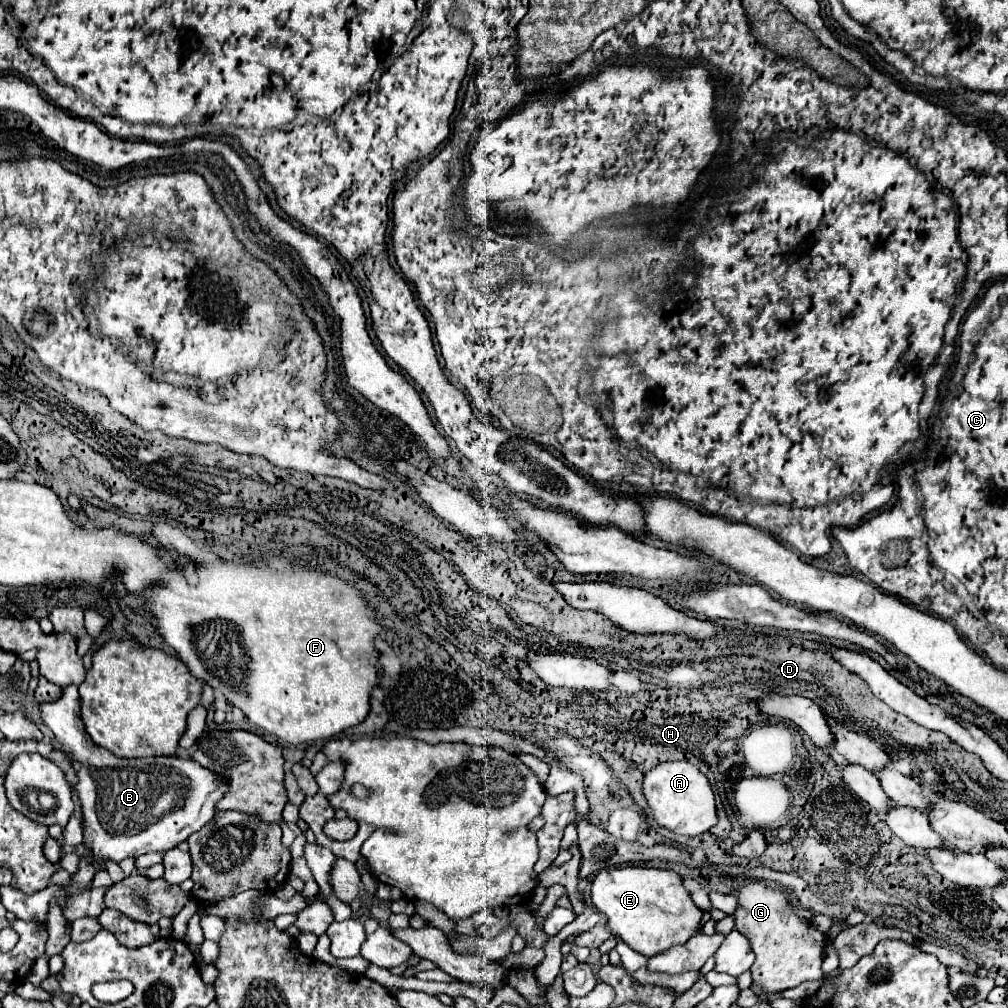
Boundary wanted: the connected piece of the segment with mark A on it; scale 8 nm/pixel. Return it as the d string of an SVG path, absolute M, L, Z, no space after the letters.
M688 761L660 763L652 771L648 771L646 779L644 779L644 795L646 795L648 805L654 811L654 819L662 827L666 827L678 835L696 837L696 835L710 831L718 823L712 787L710 787L706 775Z

